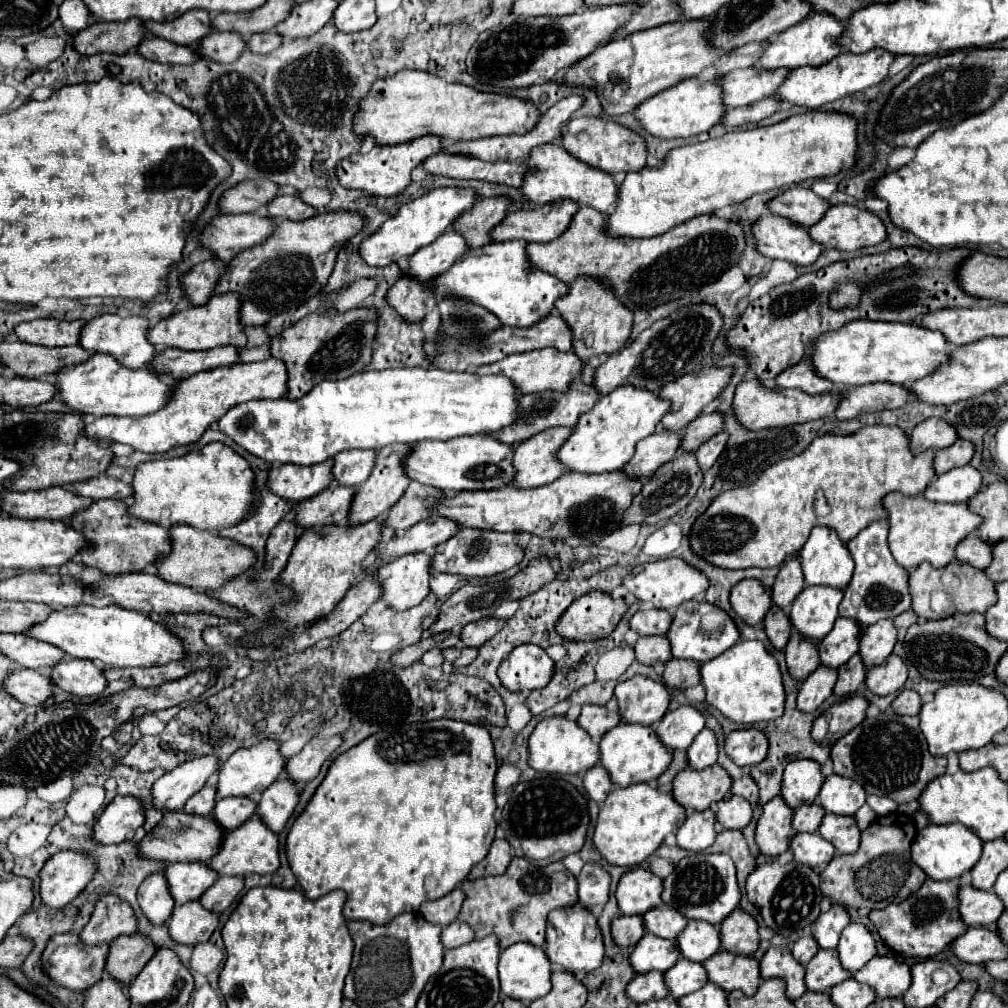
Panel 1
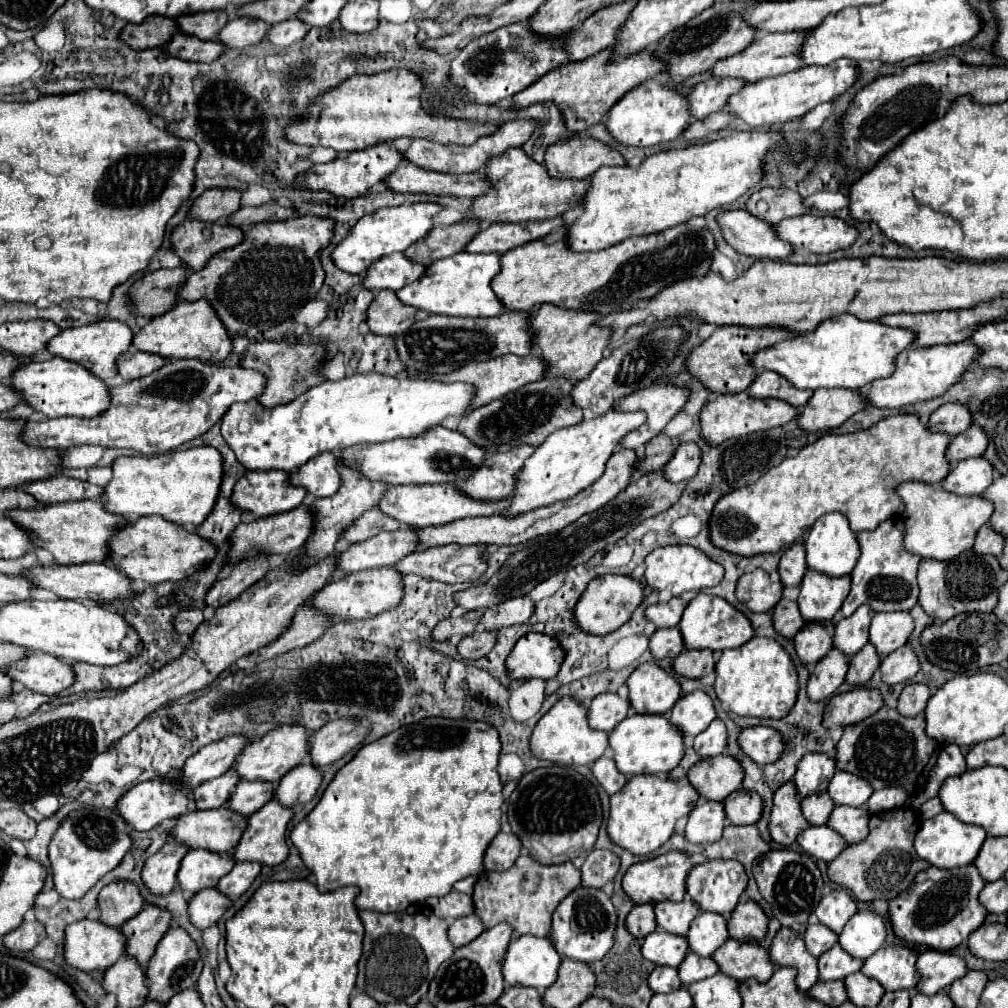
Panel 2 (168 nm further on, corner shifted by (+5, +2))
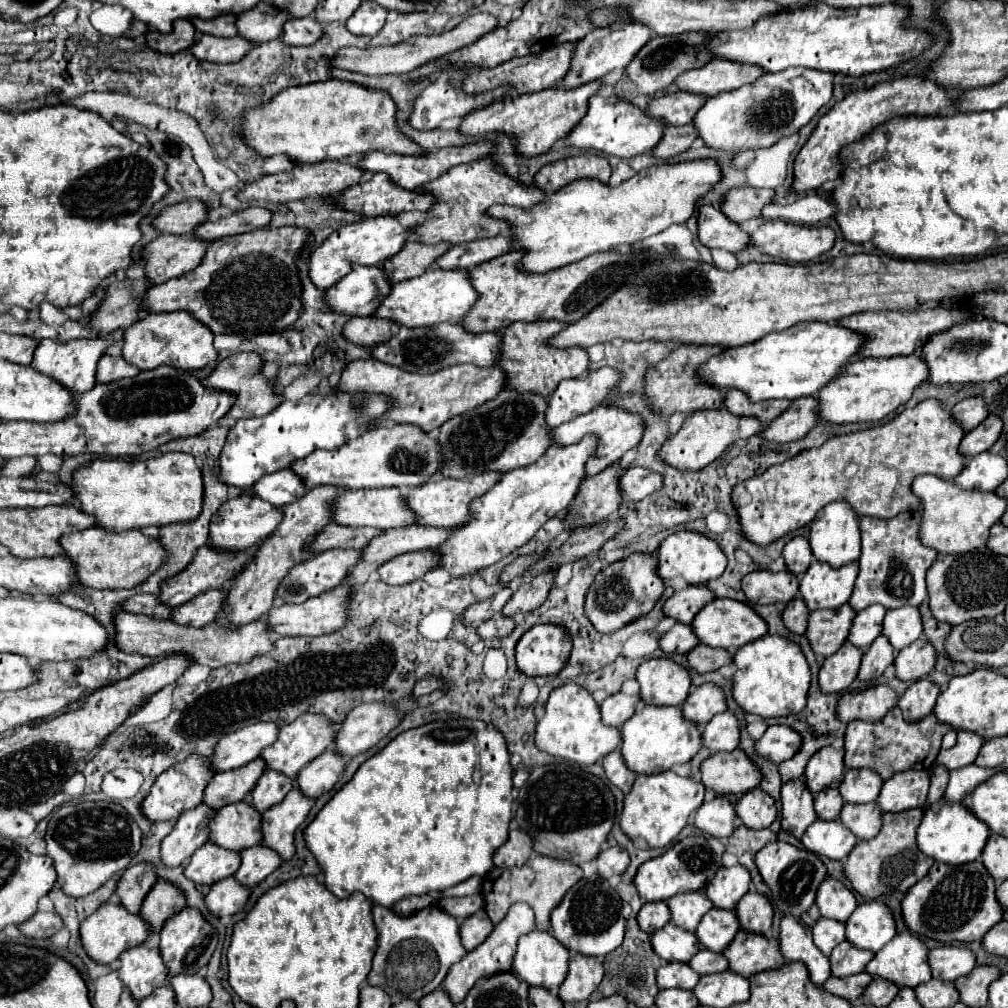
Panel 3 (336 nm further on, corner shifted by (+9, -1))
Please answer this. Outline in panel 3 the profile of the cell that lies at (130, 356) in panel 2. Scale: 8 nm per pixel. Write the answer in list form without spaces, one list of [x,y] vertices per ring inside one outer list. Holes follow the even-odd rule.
[[[118,354],[118,356],[102,356],[102,360],[98,362],[96,380],[106,384],[110,380],[122,380],[126,376],[138,376],[138,372],[140,372],[138,368],[134,368],[132,364],[122,360],[122,354]]]

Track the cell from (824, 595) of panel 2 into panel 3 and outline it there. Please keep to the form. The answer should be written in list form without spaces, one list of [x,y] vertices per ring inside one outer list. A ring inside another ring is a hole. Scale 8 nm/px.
[[[814,560],[800,580],[800,594],[808,610],[840,608],[846,604],[854,588],[856,574],[858,564],[846,564],[846,568],[834,570],[828,564]]]

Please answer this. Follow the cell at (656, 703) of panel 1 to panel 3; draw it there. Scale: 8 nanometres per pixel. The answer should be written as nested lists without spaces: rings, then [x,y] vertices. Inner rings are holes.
[[[668,658],[644,660],[636,670],[640,698],[650,706],[680,706],[690,690],[690,674]]]

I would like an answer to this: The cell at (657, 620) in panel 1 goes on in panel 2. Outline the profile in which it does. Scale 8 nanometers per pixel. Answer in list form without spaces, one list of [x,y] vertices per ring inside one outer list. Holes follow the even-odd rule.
[[[672,597],[666,603],[656,603],[650,605],[646,609],[646,617],[656,625],[656,627],[676,627],[684,609],[686,609],[686,601],[680,597]]]

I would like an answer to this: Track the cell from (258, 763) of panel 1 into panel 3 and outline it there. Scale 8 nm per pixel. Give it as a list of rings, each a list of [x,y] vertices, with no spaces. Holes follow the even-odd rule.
[[[304,714],[300,718],[296,718],[294,722],[282,726],[278,740],[274,744],[270,744],[264,752],[262,752],[262,760],[266,760],[266,770],[276,770],[282,772],[286,776],[294,776],[316,756],[320,756],[328,746],[332,746],[334,742],[334,728],[328,722],[326,716],[320,714]]]

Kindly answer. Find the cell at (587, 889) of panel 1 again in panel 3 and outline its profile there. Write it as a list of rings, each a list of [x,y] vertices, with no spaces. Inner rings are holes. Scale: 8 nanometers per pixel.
[[[606,848],[596,858],[598,876],[604,876],[604,880],[606,880],[614,874],[622,874],[626,870],[628,862],[630,862],[630,858],[624,848]]]

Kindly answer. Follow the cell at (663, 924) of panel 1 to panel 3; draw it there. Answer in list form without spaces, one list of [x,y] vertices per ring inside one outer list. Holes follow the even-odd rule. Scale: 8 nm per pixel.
[[[704,892],[678,894],[678,896],[672,896],[666,904],[668,904],[670,916],[672,916],[670,922],[674,922],[674,926],[690,930],[690,932],[696,930],[700,918],[712,908],[710,900],[706,898]]]

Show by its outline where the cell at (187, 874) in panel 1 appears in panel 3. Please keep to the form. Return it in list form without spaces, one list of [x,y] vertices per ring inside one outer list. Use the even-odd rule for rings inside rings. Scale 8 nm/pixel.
[[[206,842],[184,868],[184,876],[196,884],[210,886],[218,880],[232,876],[240,866],[240,854],[234,850],[220,848],[216,844]]]

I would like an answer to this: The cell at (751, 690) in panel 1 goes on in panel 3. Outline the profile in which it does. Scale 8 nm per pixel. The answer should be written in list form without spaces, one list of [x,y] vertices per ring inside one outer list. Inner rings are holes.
[[[762,636],[742,646],[732,662],[736,672],[732,676],[732,698],[750,714],[762,718],[780,718],[798,714],[806,706],[806,694],[810,688],[810,668],[800,648],[782,636]]]

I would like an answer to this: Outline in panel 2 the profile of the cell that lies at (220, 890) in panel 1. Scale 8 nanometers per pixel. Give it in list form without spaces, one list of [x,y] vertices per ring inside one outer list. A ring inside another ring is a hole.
[[[238,861],[234,869],[218,881],[218,889],[222,889],[222,893],[226,893],[230,899],[238,899],[258,877],[260,869],[262,865],[256,861]]]

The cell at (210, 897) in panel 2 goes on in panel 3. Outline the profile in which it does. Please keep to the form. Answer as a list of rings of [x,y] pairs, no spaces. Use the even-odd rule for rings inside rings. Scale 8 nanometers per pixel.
[[[224,878],[210,886],[208,894],[204,896],[204,904],[212,916],[232,916],[242,912],[248,894],[248,888],[242,888],[234,878]]]

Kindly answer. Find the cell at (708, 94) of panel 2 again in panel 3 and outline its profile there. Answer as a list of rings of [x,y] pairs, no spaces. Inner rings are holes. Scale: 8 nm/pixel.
[[[676,92],[648,102],[646,112],[654,118],[664,118],[666,124],[682,126],[694,120],[694,112],[702,108],[708,96],[694,96],[692,92]]]

